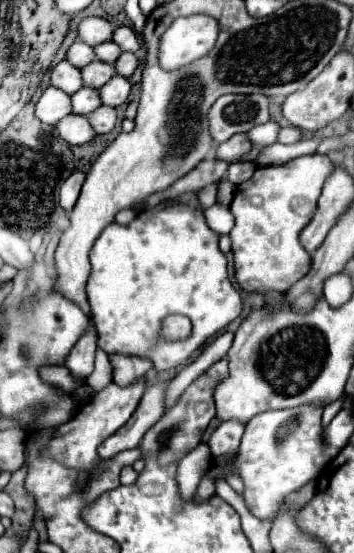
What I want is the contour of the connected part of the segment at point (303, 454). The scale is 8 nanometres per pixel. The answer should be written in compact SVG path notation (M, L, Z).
M302 404L300 408L276 412L262 412L260 416L254 416L246 424L246 432L240 440L236 454L214 458L210 470L200 480L194 500L204 502L212 498L212 494L216 492L216 480L220 478L224 480L230 470L242 478L244 484L242 496L246 500L248 510L260 520L274 518L288 494L300 490L304 484L318 478L320 472L336 458L336 456L316 456L316 440L318 442L322 440L320 416L322 408L316 408L312 404Z

